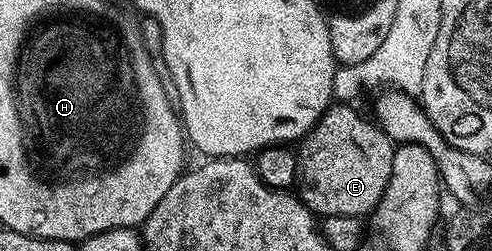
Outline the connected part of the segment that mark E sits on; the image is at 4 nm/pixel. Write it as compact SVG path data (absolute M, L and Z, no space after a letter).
M331 105L297 148L296 191L315 216L369 216L390 183L395 144L377 122L366 120L354 107Z

